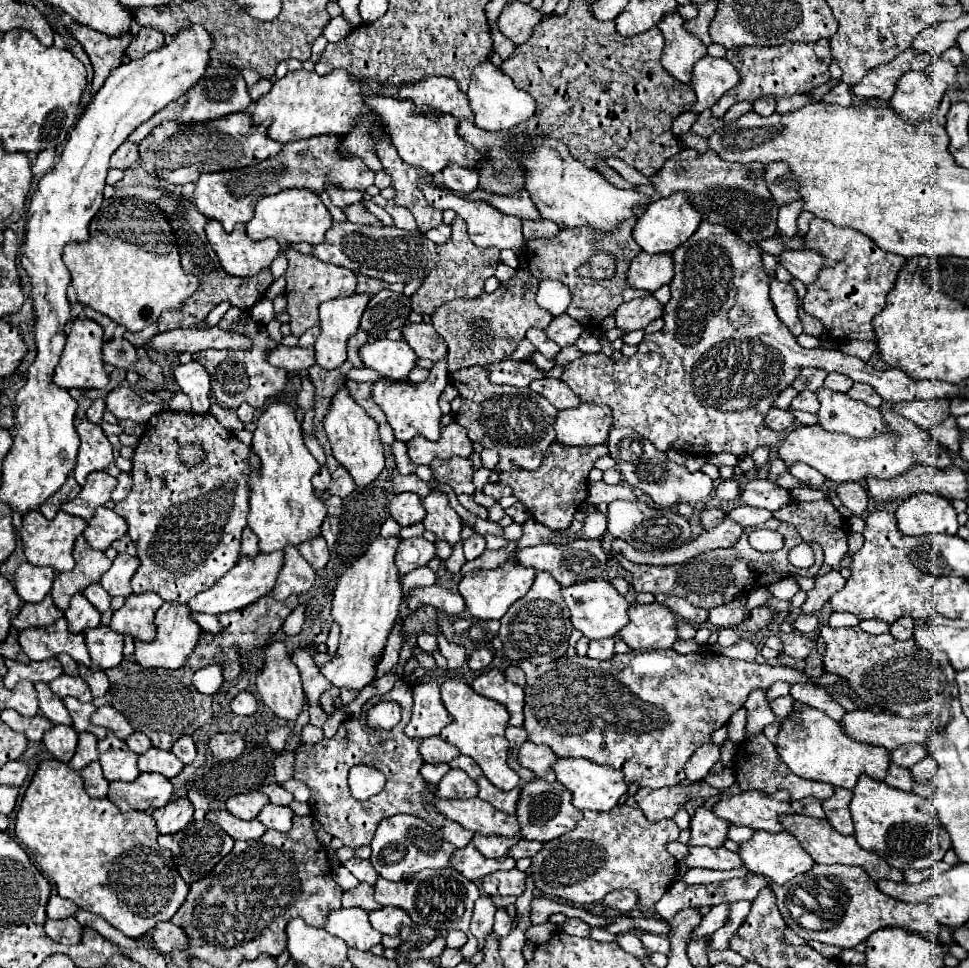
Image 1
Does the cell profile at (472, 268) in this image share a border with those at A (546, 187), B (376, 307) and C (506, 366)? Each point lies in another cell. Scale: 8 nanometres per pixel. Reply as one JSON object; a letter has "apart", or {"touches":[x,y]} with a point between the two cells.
{"A":"apart","B":{"touches":[410,304]},"C":"apart"}

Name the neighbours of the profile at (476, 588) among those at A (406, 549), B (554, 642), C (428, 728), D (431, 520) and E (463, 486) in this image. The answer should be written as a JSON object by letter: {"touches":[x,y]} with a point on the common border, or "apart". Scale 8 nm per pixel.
{"A":"apart","B":{"touches":[520,597]},"C":"apart","D":"apart","E":"apart"}

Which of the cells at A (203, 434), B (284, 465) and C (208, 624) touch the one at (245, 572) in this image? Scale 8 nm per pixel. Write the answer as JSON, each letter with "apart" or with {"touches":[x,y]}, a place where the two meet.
{"A":{"touches":[217,581]},"B":{"touches":[270,551]},"C":{"touches":[205,613]}}

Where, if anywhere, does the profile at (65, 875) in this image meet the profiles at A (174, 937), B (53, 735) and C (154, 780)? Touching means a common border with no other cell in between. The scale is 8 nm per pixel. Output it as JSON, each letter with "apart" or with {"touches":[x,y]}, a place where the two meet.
{"A":{"touches":[158,923]},"B":{"touches":[61,761]},"C":{"touches":[126,811]}}

